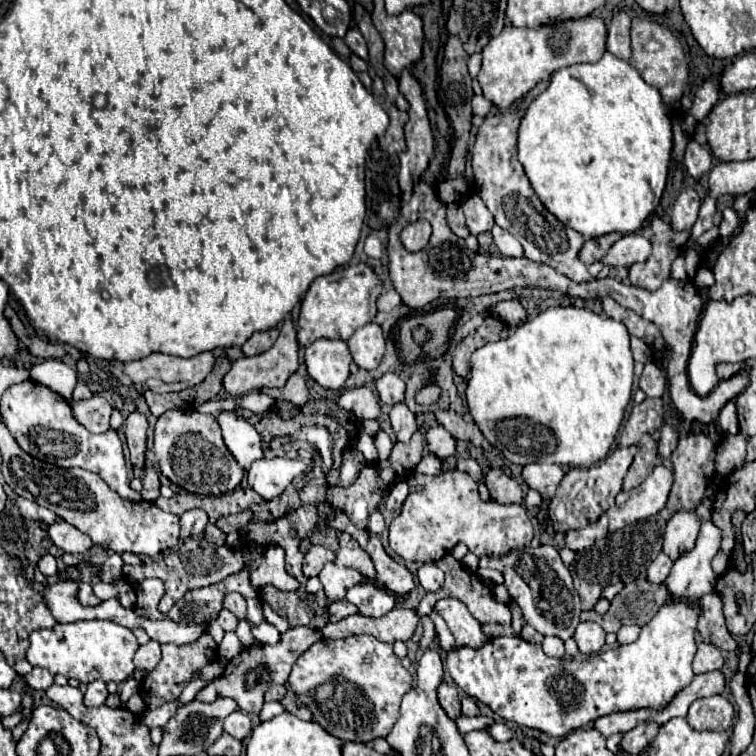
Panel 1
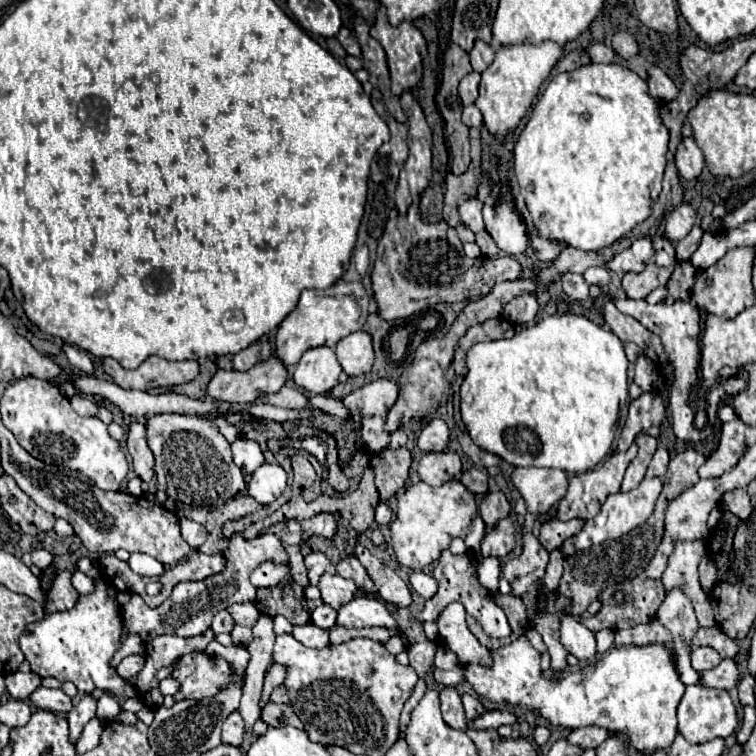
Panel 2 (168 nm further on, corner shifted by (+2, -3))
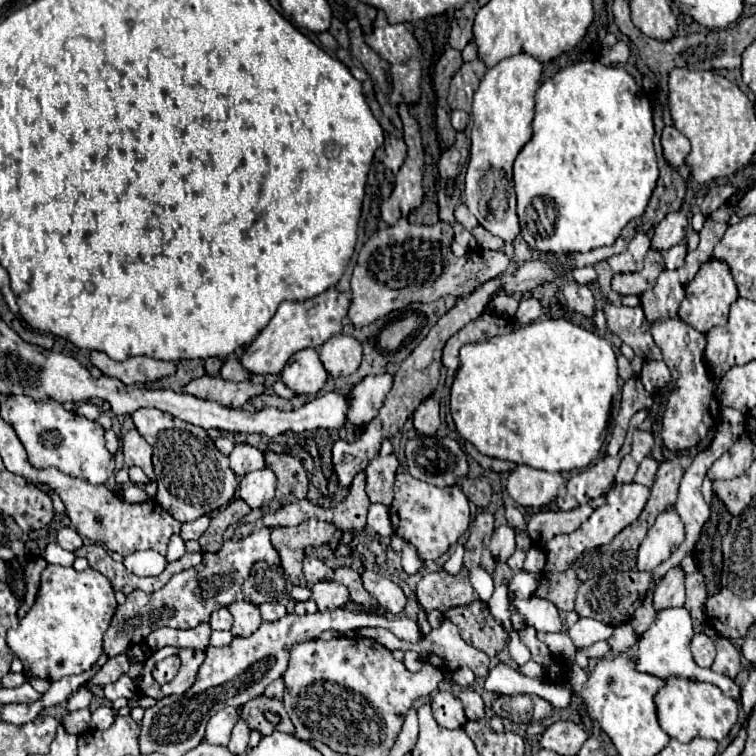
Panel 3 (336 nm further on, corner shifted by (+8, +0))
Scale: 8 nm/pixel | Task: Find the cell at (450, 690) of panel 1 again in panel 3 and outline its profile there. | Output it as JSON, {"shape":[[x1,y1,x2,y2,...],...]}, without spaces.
{"shape":[[438,690,432,694,432,712,434,712,436,722,450,730,462,728,466,722,458,696,452,692,446,692,446,690]]}

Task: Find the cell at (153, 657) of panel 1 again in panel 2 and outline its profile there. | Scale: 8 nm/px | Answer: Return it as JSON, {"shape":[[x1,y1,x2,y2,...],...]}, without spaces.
{"shape":[[130,655,130,657,122,659,116,669,118,669,118,675,122,679,132,679,142,671,142,667,144,667,144,657,142,655]]}

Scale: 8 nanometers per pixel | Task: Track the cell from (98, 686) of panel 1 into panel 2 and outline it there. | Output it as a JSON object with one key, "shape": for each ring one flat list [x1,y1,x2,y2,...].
{"shape":[[86,695,70,713,68,713,68,729,70,729,70,741,78,741,84,725,96,717,94,715,96,711,96,699,92,695]]}

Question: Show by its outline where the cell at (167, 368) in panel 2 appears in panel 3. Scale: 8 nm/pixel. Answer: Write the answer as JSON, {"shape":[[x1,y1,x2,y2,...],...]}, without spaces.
{"shape":[[92,352,90,360,98,370,102,370,104,376,118,378,124,384,146,384,176,374,174,362,164,362,148,356,136,356,124,362,114,362,104,352]]}

